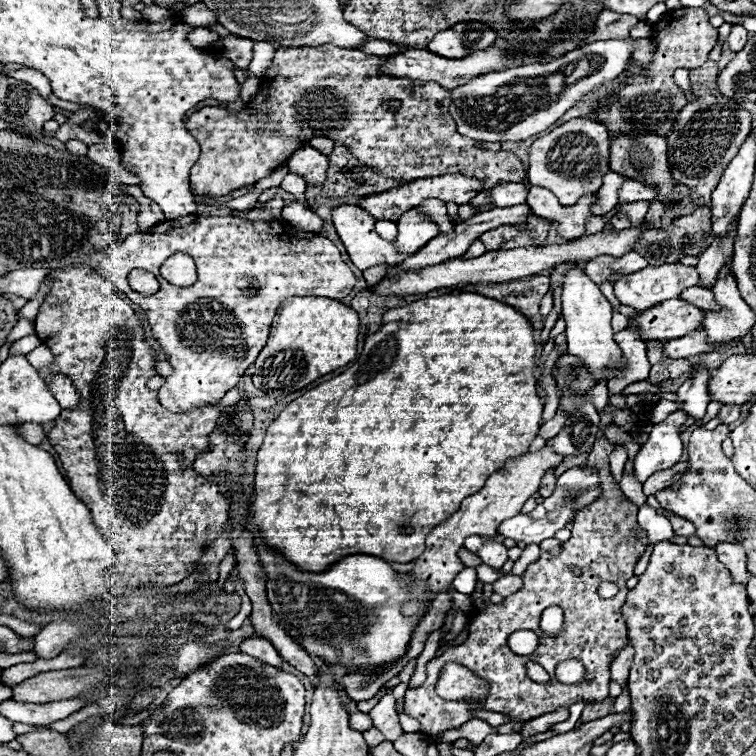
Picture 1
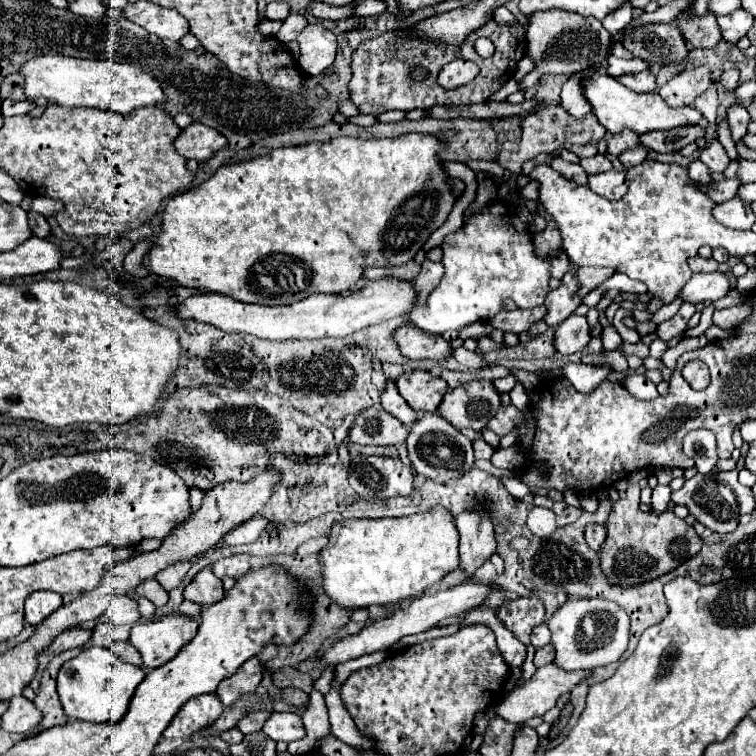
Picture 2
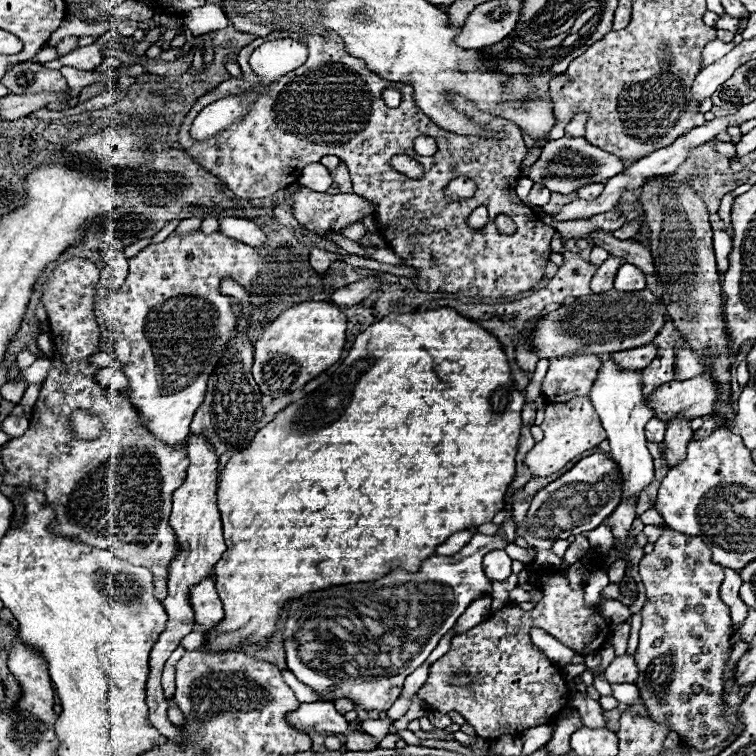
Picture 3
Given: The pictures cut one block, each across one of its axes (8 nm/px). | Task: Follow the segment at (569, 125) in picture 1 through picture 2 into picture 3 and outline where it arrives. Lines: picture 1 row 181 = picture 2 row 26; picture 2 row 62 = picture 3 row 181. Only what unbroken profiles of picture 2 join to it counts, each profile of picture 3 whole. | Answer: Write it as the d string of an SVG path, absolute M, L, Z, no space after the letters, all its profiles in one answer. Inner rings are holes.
M560 138L560 140L548 140L542 148L542 154L538 162L530 168L528 178L544 184L550 192L558 194L570 194L578 192L582 186L592 184L592 182L606 182L608 178L616 176L618 172L624 170L624 164L618 156L588 144L584 138Z

